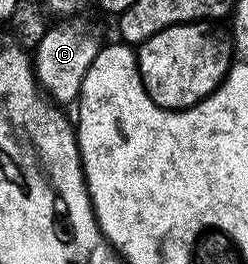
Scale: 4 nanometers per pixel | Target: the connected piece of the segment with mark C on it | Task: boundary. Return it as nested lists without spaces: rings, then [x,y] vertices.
[[[66,19],[61,23],[51,24],[44,39],[40,39],[40,43],[32,51],[34,78],[38,81],[39,89],[62,107],[73,106],[77,102],[84,87],[84,75],[88,75],[88,67],[92,67],[104,44],[101,31],[92,22],[78,20],[82,19]]]

